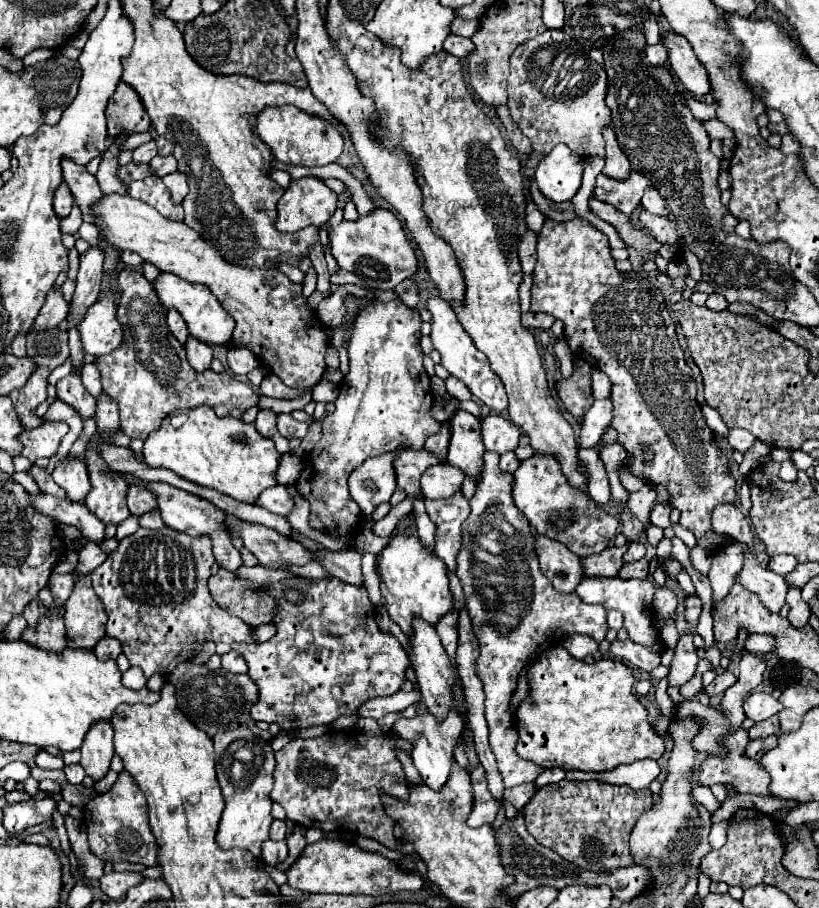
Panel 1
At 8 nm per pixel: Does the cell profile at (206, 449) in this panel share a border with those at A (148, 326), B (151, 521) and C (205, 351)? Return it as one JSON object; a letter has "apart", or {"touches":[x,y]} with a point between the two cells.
{"A":{"touches":[214,411]},"B":"apart","C":"apart"}

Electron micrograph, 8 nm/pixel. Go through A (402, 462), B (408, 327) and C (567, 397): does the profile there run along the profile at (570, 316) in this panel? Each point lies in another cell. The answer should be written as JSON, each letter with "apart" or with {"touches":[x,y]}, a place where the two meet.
{"A":"apart","B":"apart","C":{"touches":[585,362]}}

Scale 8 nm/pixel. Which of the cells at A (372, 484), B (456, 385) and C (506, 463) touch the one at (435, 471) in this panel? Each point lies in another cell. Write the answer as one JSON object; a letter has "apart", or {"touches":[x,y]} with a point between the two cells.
{"A":"apart","B":"apart","C":"apart"}

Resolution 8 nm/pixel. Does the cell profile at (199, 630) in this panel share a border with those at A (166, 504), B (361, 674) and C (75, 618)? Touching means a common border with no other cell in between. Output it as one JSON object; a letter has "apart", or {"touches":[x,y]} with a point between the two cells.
{"A":{"touches":[195,537]},"B":{"touches":[243,643]},"C":{"touches":[100,601]}}

